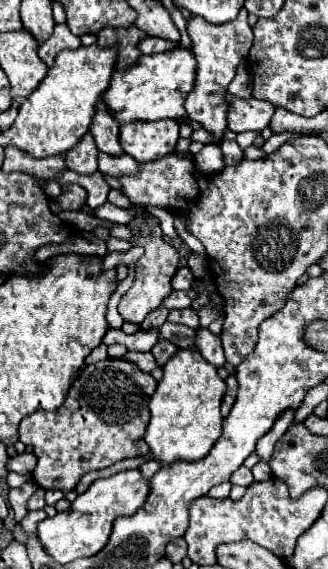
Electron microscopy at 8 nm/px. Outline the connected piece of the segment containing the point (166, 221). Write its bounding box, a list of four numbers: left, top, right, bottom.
[144,205,182,243]

